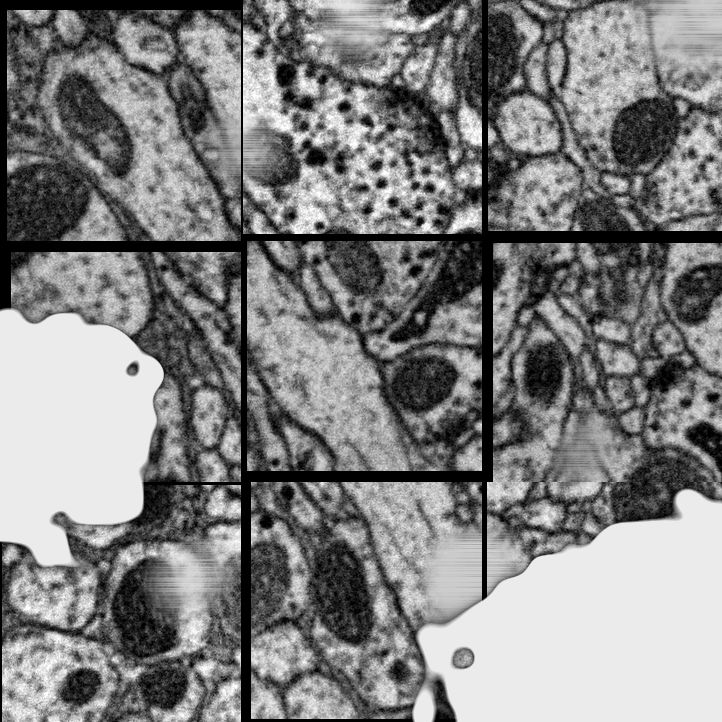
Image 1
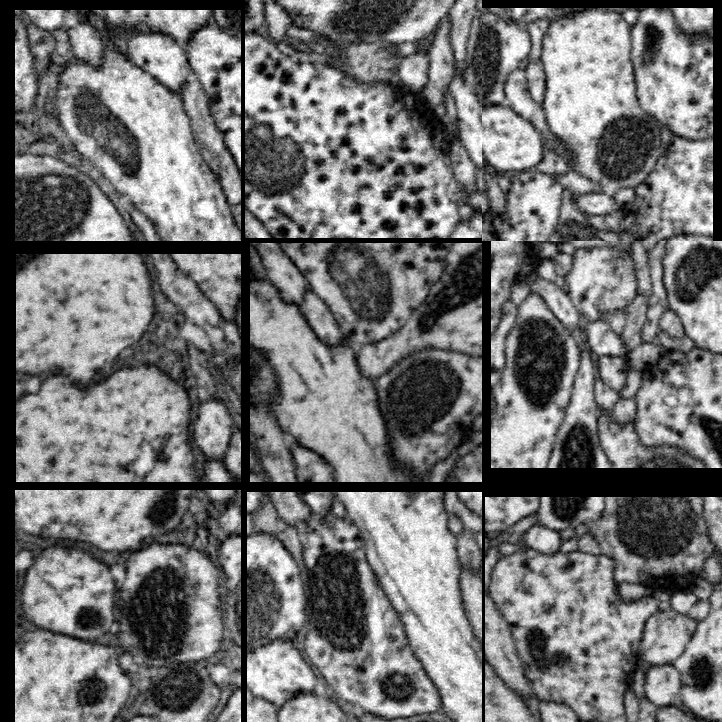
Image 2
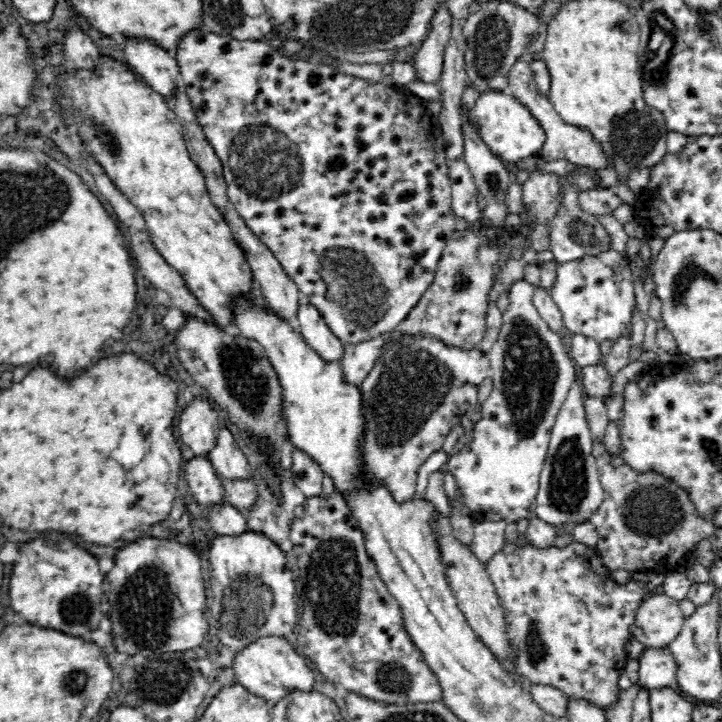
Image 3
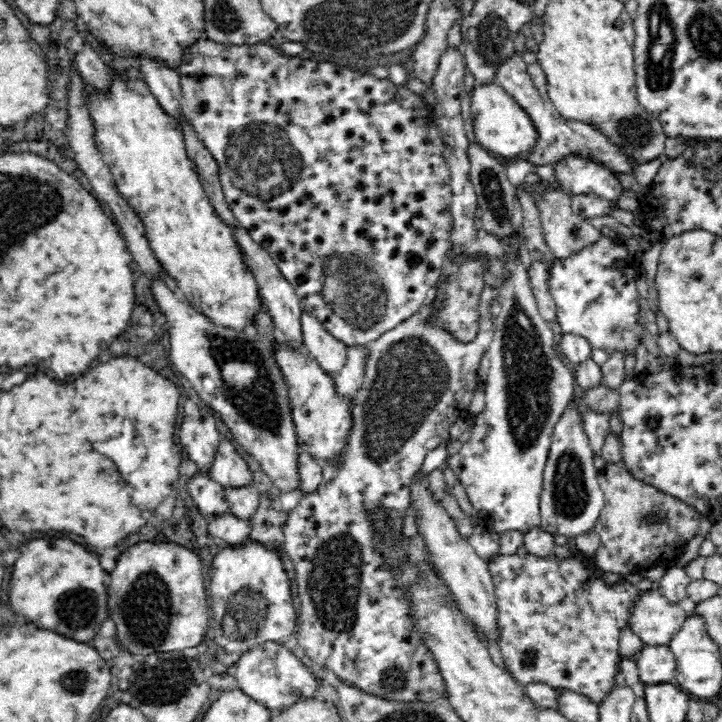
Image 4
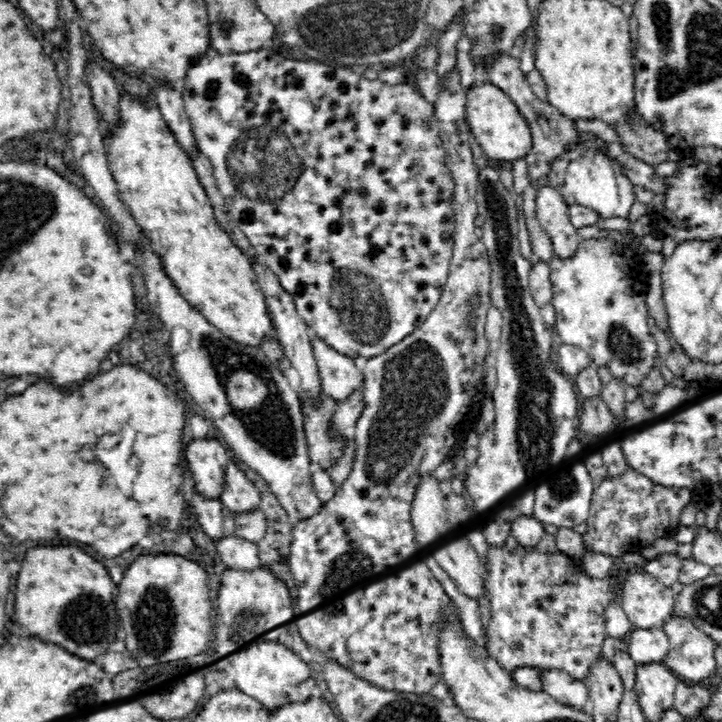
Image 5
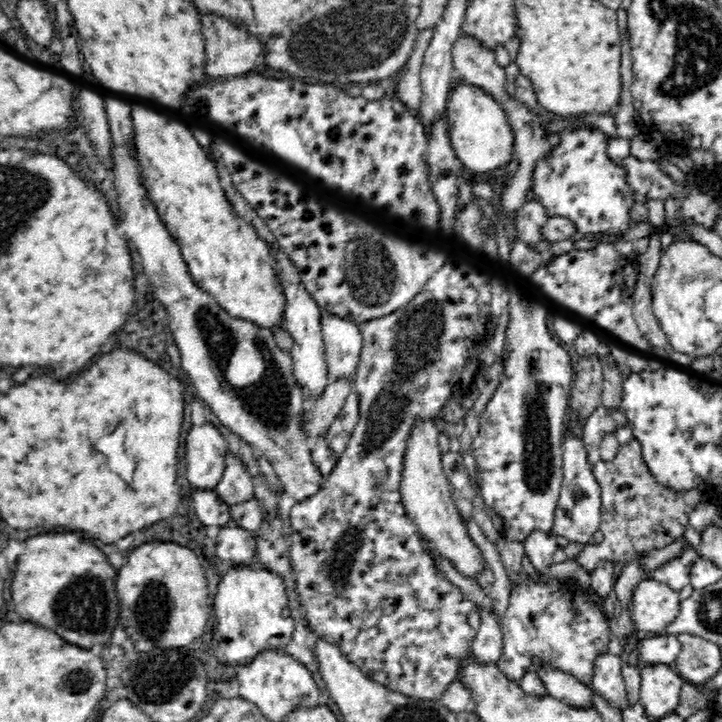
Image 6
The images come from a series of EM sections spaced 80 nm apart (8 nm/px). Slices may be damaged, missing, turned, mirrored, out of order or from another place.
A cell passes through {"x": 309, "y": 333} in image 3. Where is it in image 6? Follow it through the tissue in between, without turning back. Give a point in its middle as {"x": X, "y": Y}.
{"x": 344, "y": 346}

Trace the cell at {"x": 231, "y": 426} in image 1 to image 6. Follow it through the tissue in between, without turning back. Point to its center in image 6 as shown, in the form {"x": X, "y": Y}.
{"x": 236, "y": 488}

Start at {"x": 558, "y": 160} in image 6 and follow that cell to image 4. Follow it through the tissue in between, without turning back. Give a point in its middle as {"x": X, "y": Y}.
{"x": 578, "y": 177}

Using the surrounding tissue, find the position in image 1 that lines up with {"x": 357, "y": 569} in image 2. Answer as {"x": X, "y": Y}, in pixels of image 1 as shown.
{"x": 361, "y": 556}

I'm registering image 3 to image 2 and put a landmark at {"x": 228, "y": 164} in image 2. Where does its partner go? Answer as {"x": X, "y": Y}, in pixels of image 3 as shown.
{"x": 214, "y": 155}

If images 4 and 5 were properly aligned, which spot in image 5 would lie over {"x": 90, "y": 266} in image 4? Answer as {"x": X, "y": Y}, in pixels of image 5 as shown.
{"x": 93, "y": 272}

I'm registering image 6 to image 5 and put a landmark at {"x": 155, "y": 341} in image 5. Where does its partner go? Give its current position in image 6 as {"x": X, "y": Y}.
{"x": 157, "y": 320}

